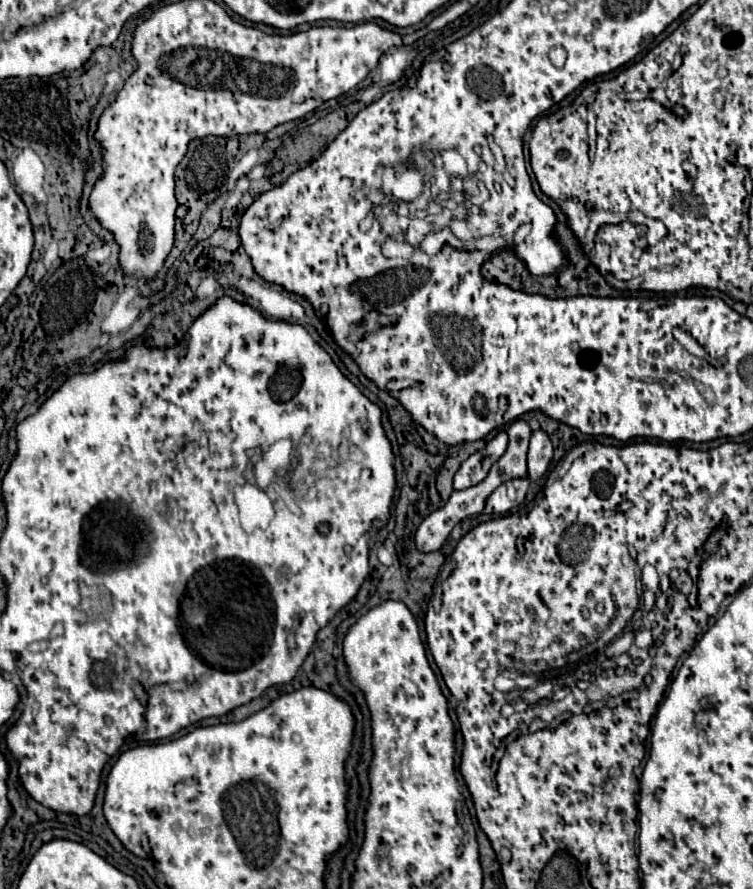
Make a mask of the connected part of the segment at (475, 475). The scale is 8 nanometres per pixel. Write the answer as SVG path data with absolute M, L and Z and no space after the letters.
M499 431L481 451L473 453L459 467L459 471L455 473L453 487L457 491L461 491L461 489L469 489L469 487L481 483L487 477L491 465L505 453L505 449L507 449L507 433L505 431Z

